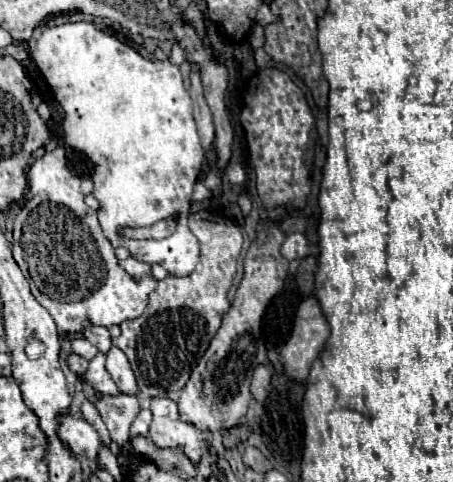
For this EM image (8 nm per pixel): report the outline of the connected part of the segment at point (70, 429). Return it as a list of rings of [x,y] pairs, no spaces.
[[[61,414],[57,418],[57,422],[59,422],[57,436],[73,454],[85,456],[89,460],[97,458],[101,442],[99,442],[99,434],[93,430],[93,426],[89,426],[83,418],[75,418],[71,414]]]

